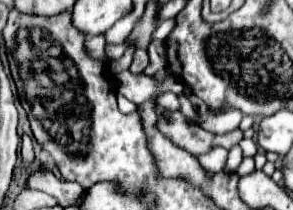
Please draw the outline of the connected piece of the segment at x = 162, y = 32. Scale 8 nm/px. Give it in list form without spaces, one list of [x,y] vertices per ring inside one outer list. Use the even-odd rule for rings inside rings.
[[[166,19],[166,21],[162,21],[162,23],[158,25],[158,29],[154,31],[154,37],[152,37],[152,39],[166,39],[166,37],[172,33],[174,27],[176,27],[176,19]]]

